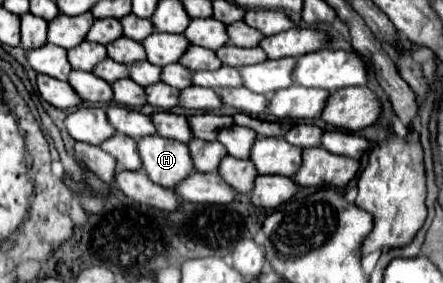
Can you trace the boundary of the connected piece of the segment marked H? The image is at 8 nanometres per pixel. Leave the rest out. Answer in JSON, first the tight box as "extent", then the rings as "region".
{"extent":[138,134,194,188],"region":[[[158,134],[146,136],[138,140],[138,152],[148,178],[166,188],[174,188],[194,170],[188,146],[178,140],[162,138]]]}

